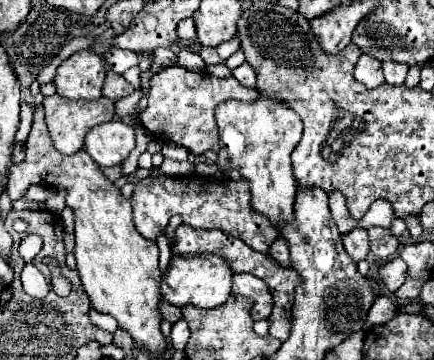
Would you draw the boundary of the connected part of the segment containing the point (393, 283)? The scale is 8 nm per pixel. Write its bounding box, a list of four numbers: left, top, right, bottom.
[378,257,406,291]

